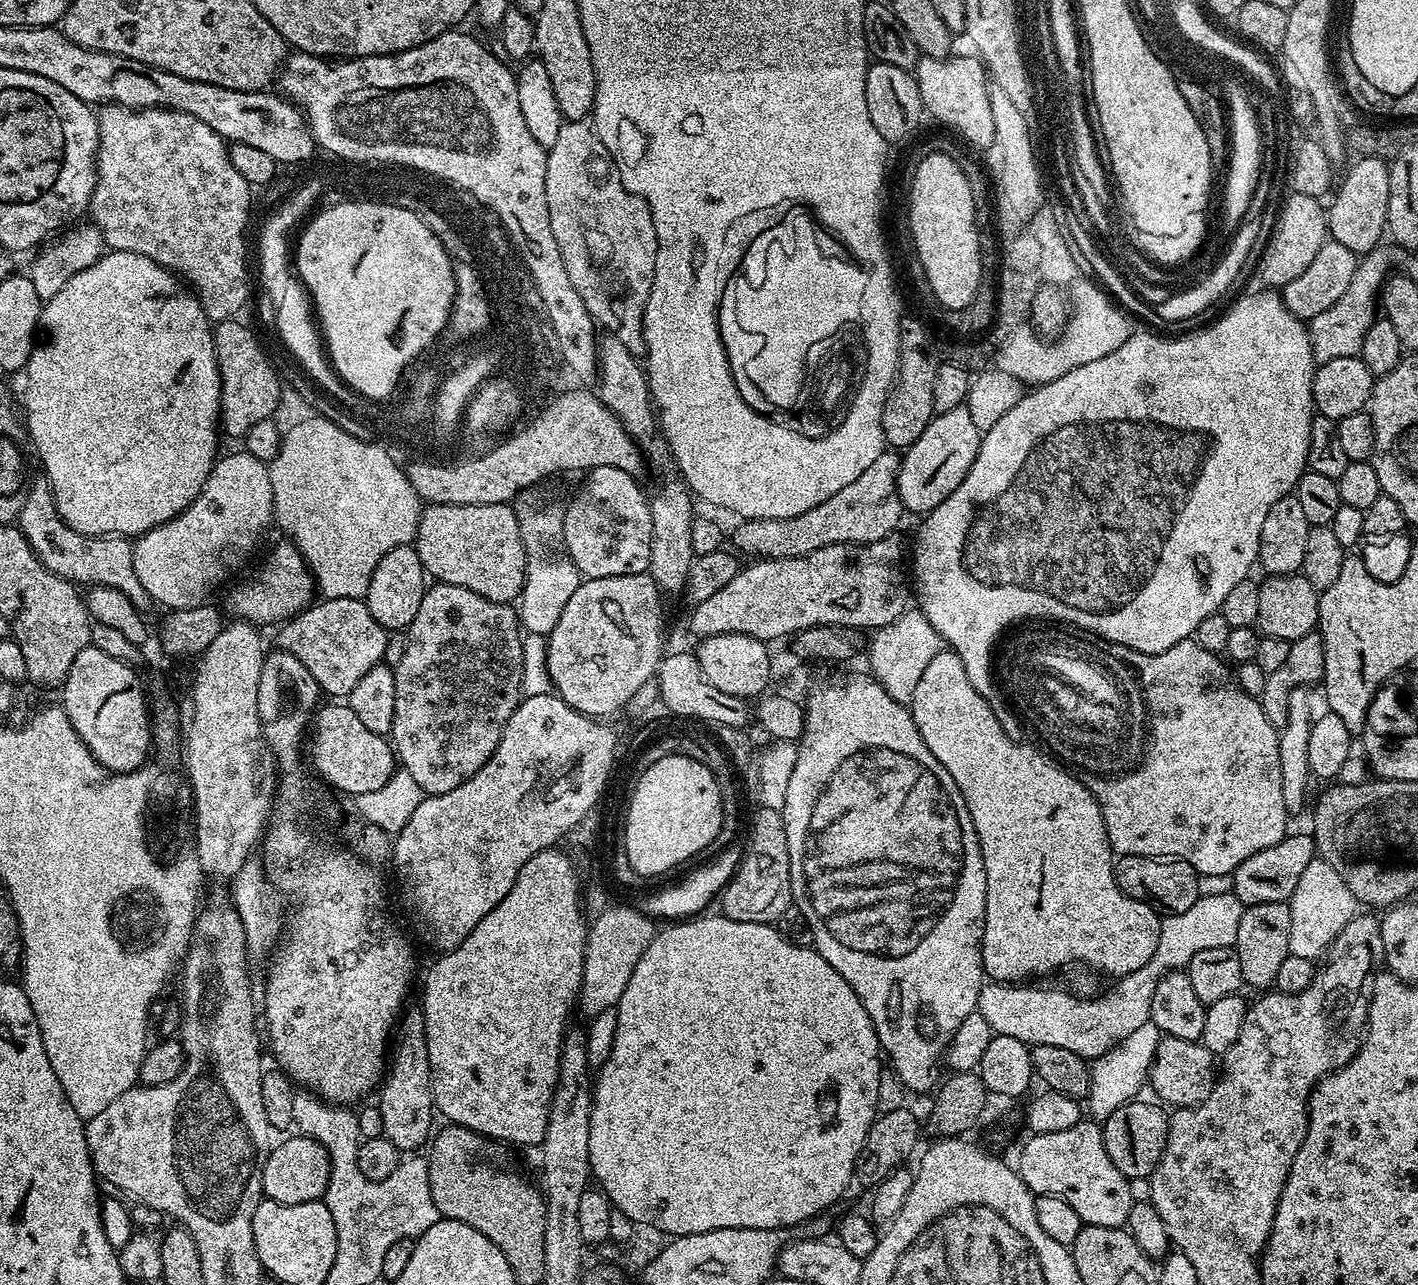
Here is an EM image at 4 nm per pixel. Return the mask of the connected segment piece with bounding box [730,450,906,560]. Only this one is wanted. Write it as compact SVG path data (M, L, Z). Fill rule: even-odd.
M885 450L854 478L854 482L849 482L838 490L826 502L818 502L814 510L806 510L806 514L795 516L794 518L782 518L781 520L745 520L741 519L740 524L733 532L730 532L730 544L741 557L752 556L748 558L763 558L765 560L777 560L778 558L794 558L795 556L805 556L822 546L831 544L869 544L878 542L882 538L893 535L900 524L900 519L906 516L904 503L900 500L900 495L896 489L896 475L900 469L900 456L895 451Z

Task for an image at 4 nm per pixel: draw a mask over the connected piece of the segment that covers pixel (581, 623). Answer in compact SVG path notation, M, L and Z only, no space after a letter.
M639 572L638 574L622 574L614 578L594 578L593 580L585 579L574 591L567 602L562 616L558 619L552 633L546 636L548 642L548 673L552 679L552 686L555 695L561 696L570 707L578 710L584 716L593 718L612 718L619 708L627 709L631 705L634 694L638 694L638 690L642 690L642 686L646 686L648 680L653 679L657 675L662 657L665 655L664 648L664 600L659 586L654 582L654 578L647 572Z

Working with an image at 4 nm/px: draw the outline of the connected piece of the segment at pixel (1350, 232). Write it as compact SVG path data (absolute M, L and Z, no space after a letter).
M1361 156L1353 161L1344 176L1344 181L1341 184L1339 181L1331 197L1332 205L1330 203L1327 205L1328 231L1331 239L1342 242L1346 250L1367 254L1386 236L1390 202L1390 168L1385 161L1379 160L1376 156Z

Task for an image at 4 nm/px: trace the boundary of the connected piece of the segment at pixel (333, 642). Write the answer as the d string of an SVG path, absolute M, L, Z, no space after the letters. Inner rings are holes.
M354 598L313 602L292 619L283 621L278 631L275 647L294 654L314 674L314 682L318 682L321 693L328 698L347 698L367 671L385 659L390 636L389 629L374 622L367 603Z

